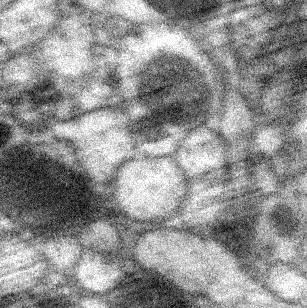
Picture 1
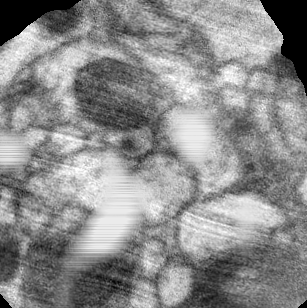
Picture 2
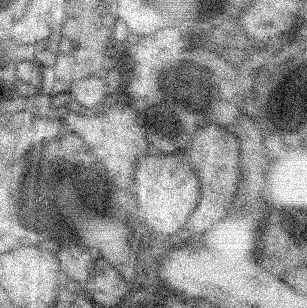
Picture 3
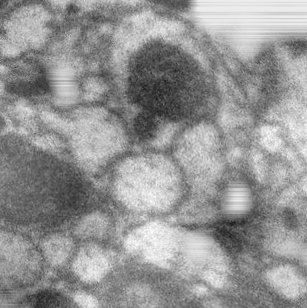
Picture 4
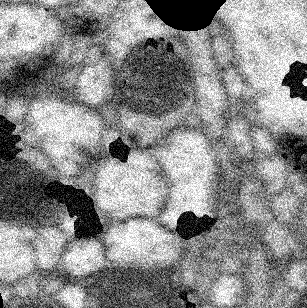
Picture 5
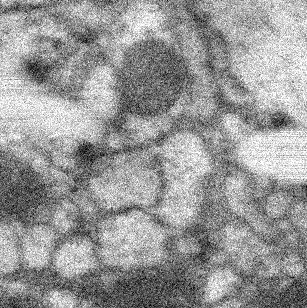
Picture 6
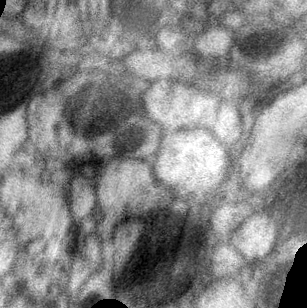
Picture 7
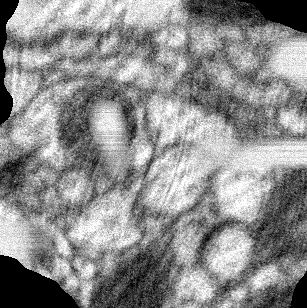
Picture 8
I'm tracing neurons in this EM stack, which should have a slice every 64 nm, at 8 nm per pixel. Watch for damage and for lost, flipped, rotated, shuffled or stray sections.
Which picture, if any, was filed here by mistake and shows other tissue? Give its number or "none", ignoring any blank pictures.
none

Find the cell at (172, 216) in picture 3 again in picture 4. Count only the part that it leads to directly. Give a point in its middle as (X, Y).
(152, 185)

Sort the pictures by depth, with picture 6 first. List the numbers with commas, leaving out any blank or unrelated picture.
6, 5, 8, 2, 4, 1, 7, 3

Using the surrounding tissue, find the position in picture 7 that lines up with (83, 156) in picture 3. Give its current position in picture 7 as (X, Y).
(136, 220)

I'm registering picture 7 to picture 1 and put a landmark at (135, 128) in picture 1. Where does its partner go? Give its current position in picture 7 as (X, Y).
(119, 157)

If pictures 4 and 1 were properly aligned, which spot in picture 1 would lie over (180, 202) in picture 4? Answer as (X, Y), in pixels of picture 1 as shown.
(176, 201)

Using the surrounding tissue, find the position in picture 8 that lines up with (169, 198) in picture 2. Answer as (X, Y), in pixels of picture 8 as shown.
(198, 175)

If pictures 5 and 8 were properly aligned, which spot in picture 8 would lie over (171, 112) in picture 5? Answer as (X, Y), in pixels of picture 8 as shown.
(131, 116)

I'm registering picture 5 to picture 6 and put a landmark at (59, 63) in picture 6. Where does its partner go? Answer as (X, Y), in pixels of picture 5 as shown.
(56, 63)

